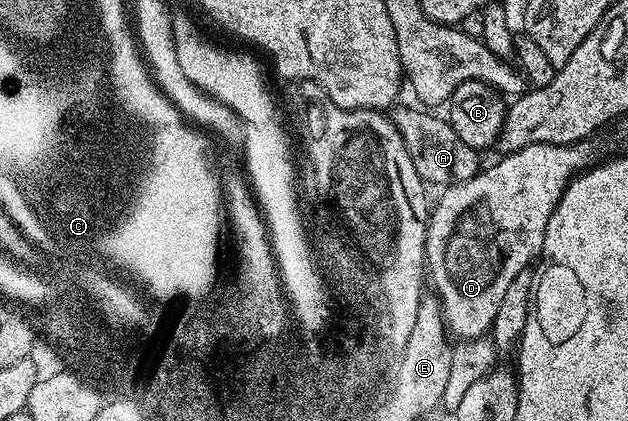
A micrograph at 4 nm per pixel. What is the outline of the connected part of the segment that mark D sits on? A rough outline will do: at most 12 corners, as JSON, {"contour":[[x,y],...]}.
{"contour":[[591,142],[535,143],[445,186],[426,279],[487,336]]}

